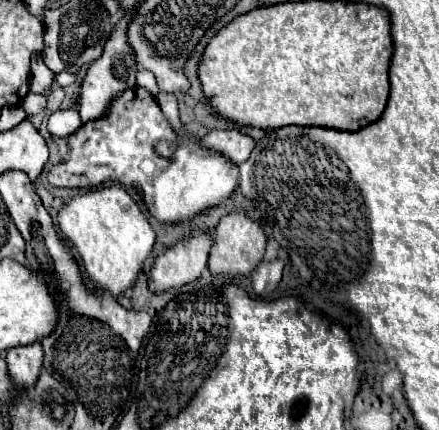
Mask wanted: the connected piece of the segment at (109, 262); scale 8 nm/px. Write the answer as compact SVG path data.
M114 184L76 196L60 210L58 224L66 244L76 258L82 260L82 268L94 290L106 290L112 296L118 296L134 286L146 258L152 252L154 230L136 202L128 196L126 188Z

